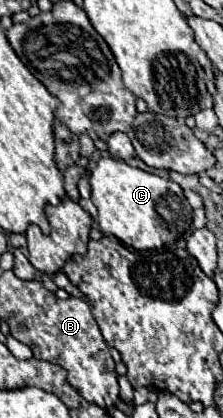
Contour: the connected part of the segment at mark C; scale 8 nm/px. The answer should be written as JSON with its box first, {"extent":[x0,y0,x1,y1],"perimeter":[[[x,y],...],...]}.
{"extent":[89,157,193,251],"perimeter":[[[101,157],[91,171],[89,183],[91,201],[99,211],[97,221],[101,231],[115,235],[127,247],[141,251],[171,245],[191,227],[193,209],[187,203],[183,189],[171,179],[129,167],[121,159]]]}

